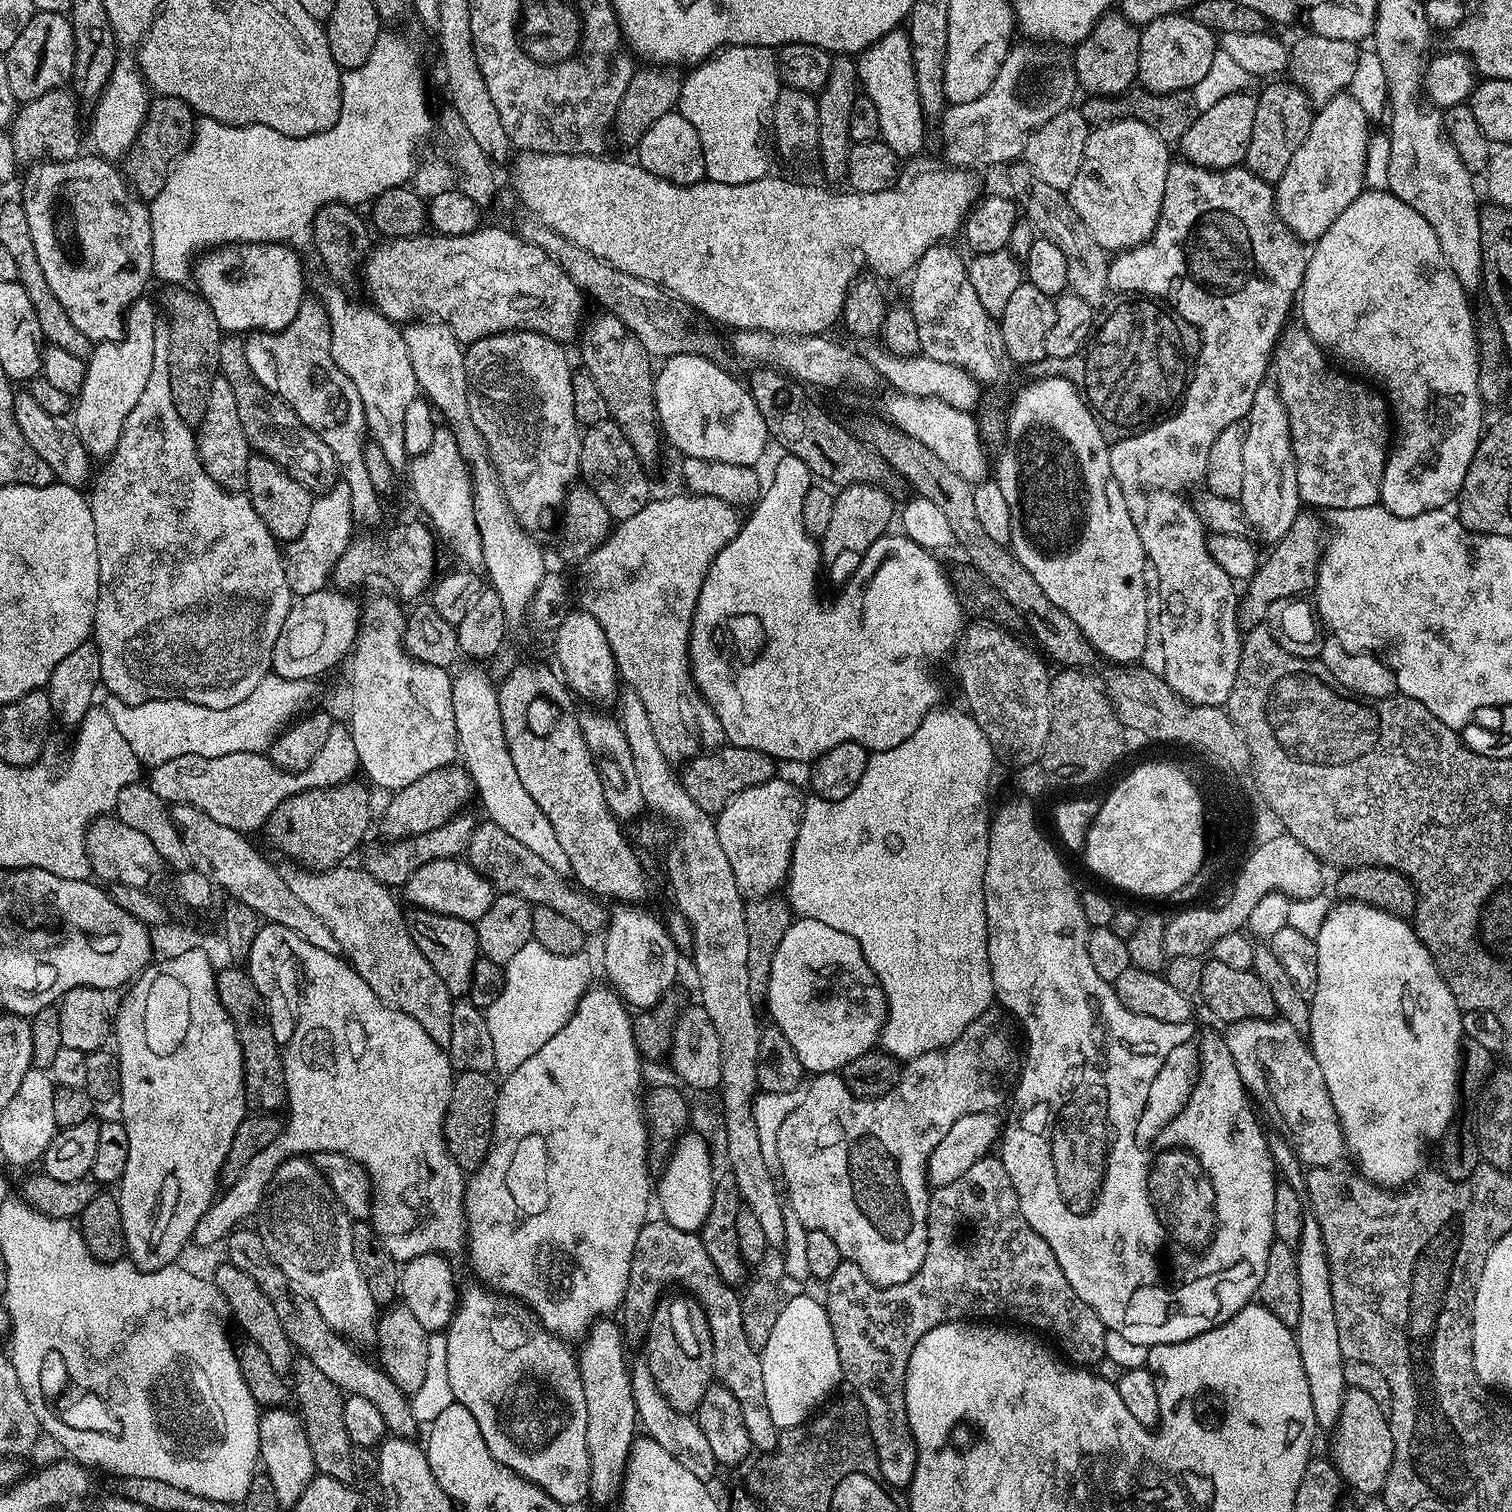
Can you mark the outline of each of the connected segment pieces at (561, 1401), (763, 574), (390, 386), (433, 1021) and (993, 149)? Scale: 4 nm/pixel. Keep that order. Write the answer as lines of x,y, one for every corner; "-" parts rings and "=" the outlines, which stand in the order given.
475,1286
468,1293
459,1297
456,1312
452,1316
452,1323
448,1325
446,1329
446,1374
450,1374
450,1390
452,1391
453,1401
462,1406
466,1406
466,1410
470,1410
470,1414
474,1414
474,1422
478,1422
478,1430
482,1430
482,1438
486,1438
486,1446
490,1446
490,1454
494,1454
494,1458
498,1458
498,1462
502,1462
510,1470
514,1470
519,1476
523,1476
525,1480
530,1481
532,1484
537,1484
546,1495
550,1498
554,1498
559,1504
565,1506
571,1506
576,1504
580,1499
585,1499
588,1496
588,1483
590,1482
590,1454
588,1453
588,1447
586,1446
586,1394
582,1394
582,1378
580,1377
580,1365
577,1357
567,1348
565,1341
559,1336
555,1336
553,1332
548,1331
535,1316
532,1315
532,1309
526,1304
520,1303
519,1300
503,1295
495,1290
485,1290
483,1287
=
787,454
781,455
776,469
772,472
772,481
767,481
766,487
761,491
752,512
747,513
746,519
741,523
740,533
731,540
714,558
710,570
704,579
704,585
698,598
696,613
692,616
692,633
688,639
688,659
692,661
692,676
704,700
714,710
718,722
722,722
724,739
731,747
762,750
777,762
783,760
808,760
815,762
826,750
838,746
847,740
853,740
868,749
869,753
890,750
914,730
926,718
926,714
941,703
940,684
934,677
928,676
928,660
940,660
948,651
957,647
965,627
966,619
960,613
961,601
958,593
952,586
947,571
940,569
929,549
918,546
903,534
885,534
879,536
870,547
859,557
860,565
856,573
848,580
848,585
840,592
840,597
829,608
823,608
816,597
816,583
820,580
820,560
822,553
820,545
813,537
808,535
806,526
802,526
802,498
806,498
806,490
810,486
810,473
806,462
=
328,282
319,296
330,322
334,362
358,389
371,443
382,446
392,468
407,469
410,457
402,432
406,427
406,406
418,399
418,389
403,331
375,308
355,304
340,288
343,287
339,283
=
295,862
285,865
280,868
280,876
286,886
290,886
290,894
294,894
302,906
314,910
314,914
318,914
318,918
330,926
330,934
338,938
340,952
352,969
368,983
370,990
378,994
383,1004
414,1018
414,1022
418,1022
418,1026
422,1026
422,1030
434,1038
437,1046
446,1050
450,1046
454,998
442,978
434,974
434,966
426,962
414,938
410,938
408,921
396,909
393,889
387,884
379,884
359,867
337,866
326,872
313,872
=
1047,42
1023,43
1013,43
998,70
998,78
982,98
948,104
940,114
940,144
949,165
972,170
975,164
1004,166
1019,161
1033,132
1073,103
1078,85
1072,56
1064,53
1067,51
1063,47

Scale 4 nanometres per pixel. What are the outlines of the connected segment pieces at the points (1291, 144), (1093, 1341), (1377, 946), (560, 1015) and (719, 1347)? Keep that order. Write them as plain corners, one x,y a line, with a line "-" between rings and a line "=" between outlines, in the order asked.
1276,78
1265,84
1268,85
1256,96
1254,134
1250,134
1250,146
1244,155
1244,164
1249,172
1266,183
1275,185
1282,174
1286,174
1286,166
1290,166
1294,150
1302,146
1302,138
1310,134
1314,105
1297,84
1287,79
=
992,1154
983,1156
978,1162
974,1162
974,1166
970,1166
970,1170
966,1170
966,1174
962,1174
962,1178
958,1178
958,1182
950,1182
950,1186
937,1188
929,1195
928,1249
924,1255
922,1266
918,1266
918,1270
909,1280
894,1286
879,1288
878,1285
870,1282
870,1278
866,1278
866,1274
862,1274
862,1270
858,1265
851,1264
849,1260
841,1259
838,1270
834,1270
834,1274
830,1274
830,1278
826,1282
826,1288
828,1288
826,1307
836,1344
840,1340
920,1340
922,1334
934,1330
934,1326
939,1324
960,1322
965,1318
1000,1318
996,1316
1009,1316
1010,1319
1017,1320
1017,1322
1012,1322
1023,1326
1025,1329
1035,1330
1037,1333
1049,1332
1064,1347
1065,1353
1063,1352
1063,1355
1073,1365
1094,1366
1099,1360
1105,1359
1106,1342
1104,1341
1104,1334
1106,1329
1102,1318
1098,1318
1098,1314
1094,1314
1094,1310
1090,1306
1086,1306
1086,1302
1082,1302
1082,1298
1078,1298
1078,1294
1074,1294
1074,1286
1070,1286
1070,1282
1066,1282
1066,1274
1062,1274
1062,1266
1058,1266
1058,1258
1054,1258
1054,1250
1050,1250
1047,1242
1030,1227
1024,1215
1021,1214
1016,1191
1010,1182
1010,1174
1006,1174
1006,1166
=
1340,902
1329,911
1326,922
1322,922
1322,930
1314,937
1318,950
1318,978
1316,990
1310,997
1312,1013
1310,1014
1310,1030
1307,1039
1318,1066
1322,1066
1322,1078
1326,1078
1326,1090
1330,1094
1330,1102
1334,1102
1334,1110
1340,1119
1340,1129
1344,1132
1344,1146
1349,1153
1356,1155
1359,1175
1372,1180
1382,1188
1399,1190
1411,1184
1420,1175
1424,1164
1424,1151
1428,1143
1439,1141
1440,1137
1453,1127
1452,1115
1456,1112
1456,1087
1462,1084
1462,1057
1460,1042
1464,1035
1462,1030
1462,1013
1458,1002
1454,1002
1454,994
1450,994
1450,986
1442,978
1434,958
1426,950
1426,946
1416,936
1416,929
1407,919
1389,912
1378,910
1369,904
1353,904
=
530,939
504,968
504,988
486,1010
490,1039
494,1042
495,1071
507,1074
518,1070
530,1054
538,1054
574,1014
578,1002
590,987
588,964
583,955
550,954
546,946
=
663,1218
649,1219
638,1234
638,1242
634,1242
634,1258
630,1262
630,1278
626,1286
626,1294
622,1305
624,1320
622,1319
622,1331
629,1341
645,1339
648,1331
648,1323
656,1309
656,1304
662,1298
662,1293
671,1284
681,1284
683,1291
693,1297
704,1308
708,1319
708,1325
712,1331
712,1363
714,1376
719,1383
725,1384
738,1398
742,1406
742,1414
746,1422
746,1434
750,1434
750,1442
753,1449
771,1453
776,1446
778,1430
774,1426
774,1418
770,1418
770,1406
766,1406
766,1382
762,1378
762,1356
754,1345
750,1344
750,1338
746,1338
746,1330
742,1326
742,1306
740,1305
741,1293
733,1285
726,1283
722,1274
714,1266
710,1254
706,1254
706,1246
703,1239
697,1233
678,1230
678,1226
670,1226

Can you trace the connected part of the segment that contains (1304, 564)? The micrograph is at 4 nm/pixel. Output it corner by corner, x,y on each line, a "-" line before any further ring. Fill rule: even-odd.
1301,510
1294,518
1290,530
1271,545
1272,553
1260,561
1251,580
1247,581
1248,593
1242,596
1242,620
1245,625
1256,626
1267,617
1270,602
1290,598
1303,597
1316,587
1316,575
1320,569
1320,557
1324,554
1326,543
1326,524
1319,520
1312,510

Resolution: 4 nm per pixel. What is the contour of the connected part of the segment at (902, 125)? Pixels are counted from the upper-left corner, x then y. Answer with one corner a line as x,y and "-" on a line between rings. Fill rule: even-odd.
897,30
878,38
878,42
874,42
865,52
859,53
855,63
859,87
863,95
868,96
878,109
880,139
886,146
890,146
890,150
894,150
898,157
918,155
924,148
926,118
921,110
914,82
912,51
907,31

